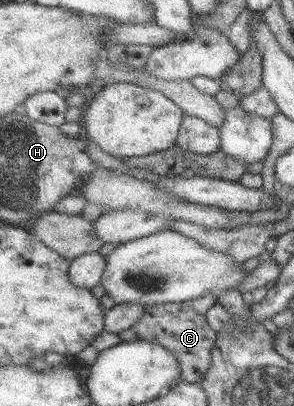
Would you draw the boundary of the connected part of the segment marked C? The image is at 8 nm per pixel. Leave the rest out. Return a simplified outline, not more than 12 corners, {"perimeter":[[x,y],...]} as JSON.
{"perimeter":[[190,301],[145,306],[119,334],[168,348],[198,382],[217,332]]}

